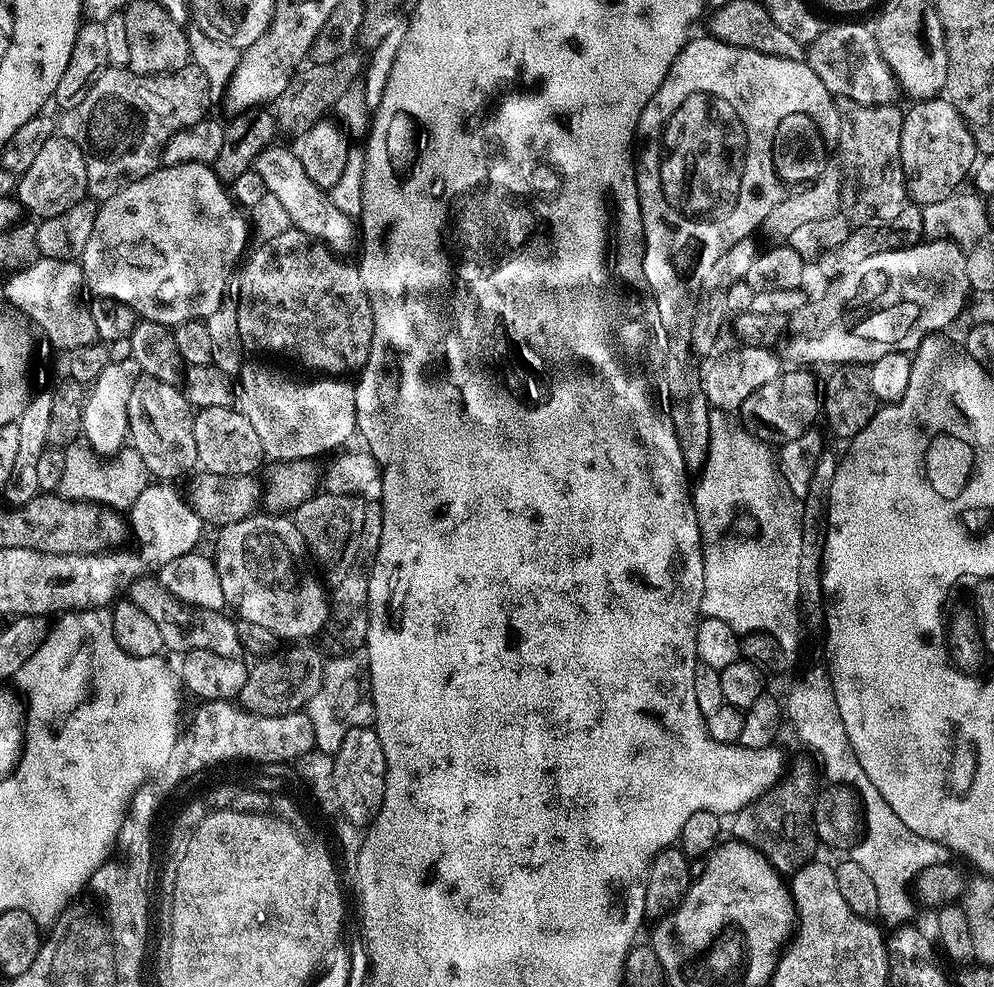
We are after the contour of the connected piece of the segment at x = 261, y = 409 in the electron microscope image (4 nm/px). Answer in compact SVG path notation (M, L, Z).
M245 363L241 367L238 400L244 403L244 416L250 418L269 461L315 461L316 456L343 449L344 443L357 435L355 383L348 378L316 379L320 380L295 380L268 364Z

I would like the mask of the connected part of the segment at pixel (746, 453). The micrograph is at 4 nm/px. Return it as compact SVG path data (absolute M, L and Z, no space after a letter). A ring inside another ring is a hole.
M720 410L711 413L708 457L703 468L699 469L700 481L697 484L695 481L692 488L692 504L698 518L704 567L700 616L718 618L718 622L726 622L726 626L730 626L737 634L765 632L780 643L781 653L788 654L800 644L802 612L798 562L804 545L801 509L782 487L773 449L752 433L744 431L743 427L724 420L724 416L725 413Z

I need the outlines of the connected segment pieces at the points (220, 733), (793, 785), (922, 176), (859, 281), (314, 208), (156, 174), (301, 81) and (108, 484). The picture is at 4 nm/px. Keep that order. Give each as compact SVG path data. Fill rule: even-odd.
M209 700L199 705L200 709L192 716L192 725L186 728L186 746L192 749L196 756L204 760L218 760L221 757L251 756L263 760L282 759L293 756L294 759L304 756L316 748L314 726L310 722L307 711L291 712L285 716L262 717L245 711L232 700Z
M800 764L796 773L785 775L780 783L754 802L747 804L731 817L731 835L744 844L757 848L781 874L797 872L804 864L817 855L818 841L812 828L812 768ZM809 795L809 796L808 796ZM816 852L816 853L815 853Z
M947 98L921 100L911 106L912 109L904 112L900 147L908 194L920 206L942 202L959 189L956 187L963 180L965 183L969 179L978 159L976 143L966 122Z
M928 240L913 248L874 254L870 262L862 262L862 266L840 272L837 277L817 302L812 317L801 328L793 327L787 333L782 356L792 363L789 365L871 366L882 354L915 353L927 336L948 330L944 328L959 318L970 297L966 252L953 240Z
M269 146L252 161L251 171L258 173L262 182L266 182L268 194L274 195L282 202L283 209L289 215L291 227L310 234L314 239L321 240L327 248L337 254L357 251L358 224L355 219L346 216L336 205L335 199L325 189L319 188L306 174L303 159L295 151L288 148Z
M183 164L169 168L160 166L157 167L156 171L146 174L146 178L138 178L138 182L130 182L125 188L118 190L118 194L114 194L114 198L100 204L98 218L94 218L94 231L90 233L90 243L86 245L82 257L84 279L91 291L93 288L98 295L105 296L106 299L110 300L109 302L123 304L150 322L175 326L191 320L207 321L208 317L214 315L225 297L229 295L228 283L231 282L232 271L235 270L236 263L239 262L240 255L243 254L244 247L248 244L248 236L250 238L250 224L245 213L237 207L229 189L219 180L209 165Z
M349 54L338 58L329 64L309 63L301 67L292 81L282 90L282 94L274 102L274 115L276 117L276 127L281 133L299 138L311 131L312 127L321 123L328 111L335 109L337 105L345 99L343 97L352 88L352 83L361 79L365 71L365 57Z
M72 446L65 451L66 466L58 489L59 495L68 502L95 502L108 510L131 509L138 494L142 494L142 490L150 483L142 454L138 454L131 446L124 446L121 452L119 449L115 453L114 458L101 462L93 449L92 453L90 449L80 447Z

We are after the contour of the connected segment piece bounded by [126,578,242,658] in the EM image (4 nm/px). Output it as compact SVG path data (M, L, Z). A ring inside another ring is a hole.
M156 578L135 580L133 584L128 585L126 596L134 606L138 606L138 610L143 610L150 617L150 622L154 622L154 626L158 626L165 649L173 648L176 654L190 650L208 650L210 654L220 654L222 658L236 658L241 655L236 624L228 621L223 611L202 612L189 608L187 604L175 600Z

